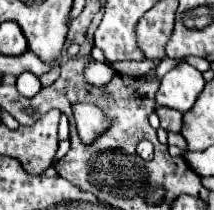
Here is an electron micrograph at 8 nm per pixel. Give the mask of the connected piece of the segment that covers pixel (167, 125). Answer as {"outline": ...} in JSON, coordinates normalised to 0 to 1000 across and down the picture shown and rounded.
{"outline":[[[738,505],[738,514],[729,514],[729,543],[738,543],[738,562],[748,562],[748,600],[757,600],[776,629],[841,633],[850,619],[855,543],[841,543],[832,524]]]}

